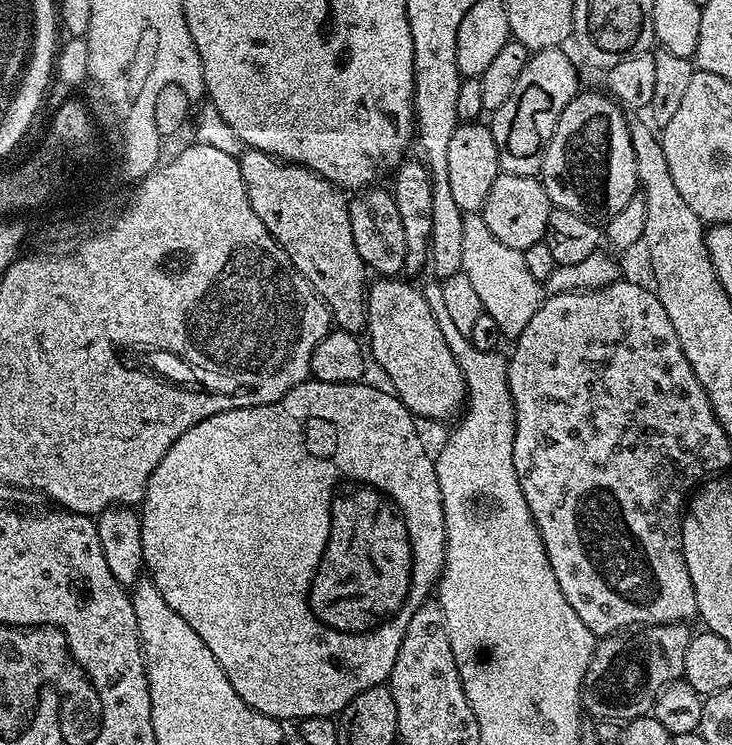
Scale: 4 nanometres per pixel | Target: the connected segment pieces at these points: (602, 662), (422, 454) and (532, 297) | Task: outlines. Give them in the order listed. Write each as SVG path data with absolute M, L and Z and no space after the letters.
M684 622L645 624L635 630L625 630L619 634L603 637L596 645L590 666L584 675L584 684L580 688L580 703L583 711L597 721L627 722L639 716L649 715L660 689L683 677L686 646L693 637L693 633L688 632L688 628L689 625Z
M309 378L304 383L294 386L294 390L290 390L290 394L286 394L278 402L270 402L266 406L246 406L226 410L222 414L214 414L198 422L198 426L190 426L190 430L186 430L186 434L182 434L182 438L178 438L178 442L174 442L170 450L166 450L162 462L158 462L158 466L150 474L148 484L144 488L143 501L138 508L142 526L142 554L147 575L162 594L162 598L166 598L166 603L175 612L182 614L182 618L190 622L194 634L198 634L198 638L206 642L210 654L218 658L218 666L222 666L222 670L228 675L230 686L234 686L238 698L242 698L246 706L281 722L289 722L288 720L299 722L315 716L335 717L355 696L362 694L362 690L370 690L374 686L384 684L390 670L394 670L394 658L398 658L398 646L402 646L402 634L406 634L406 626L410 626L410 618L414 618L414 610L418 610L418 606L429 603L431 596L428 595L431 592L433 595L437 587L440 573L444 570L444 555L446 554L446 522L442 506L442 490L438 490L436 462L433 453L431 451L428 453L428 448L424 445L416 424L418 425L417 417L413 416L410 409L391 391L383 392L380 388L371 388L368 382L335 384Z
M480 212L467 213L462 222L462 276L468 279L473 294L480 299L479 307L488 312L490 318L494 318L494 322L498 322L498 330L504 338L520 336L522 330L526 330L526 322L534 318L534 314L546 299L545 285L538 278L534 278L534 274L530 274L523 251L519 248L502 246L502 242L498 242L498 238L490 234L490 226L486 226Z

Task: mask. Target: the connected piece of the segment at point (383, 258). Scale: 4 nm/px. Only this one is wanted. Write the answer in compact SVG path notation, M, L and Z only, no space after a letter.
M369 186L355 193L348 200L350 230L354 234L354 246L365 269L376 271L380 278L396 278L404 272L406 262L406 233L402 230L402 217L387 187Z

